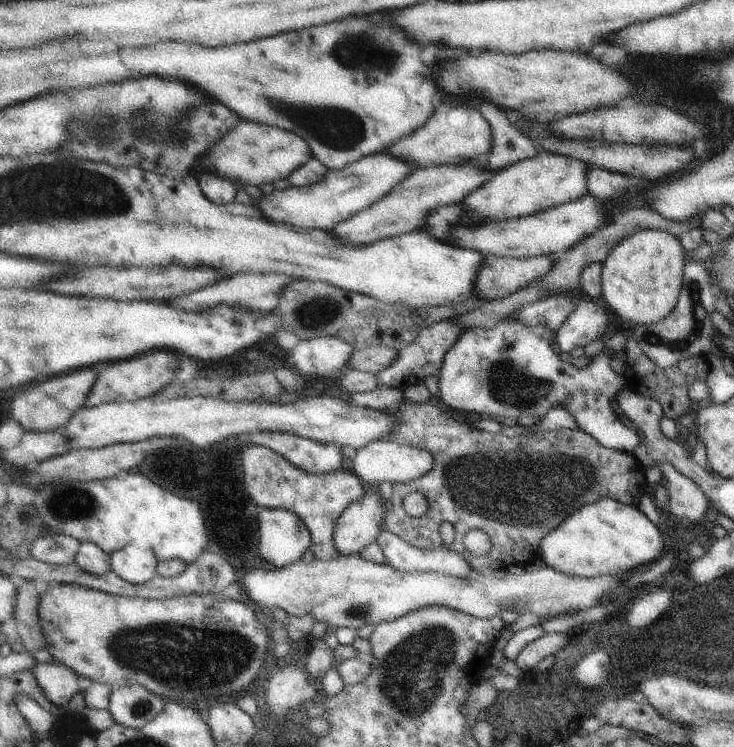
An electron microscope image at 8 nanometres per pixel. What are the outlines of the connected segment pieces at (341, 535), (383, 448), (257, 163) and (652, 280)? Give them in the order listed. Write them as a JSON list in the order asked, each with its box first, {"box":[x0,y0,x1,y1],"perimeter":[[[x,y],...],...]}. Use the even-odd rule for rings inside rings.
[{"box":[334,492,384,556],"perimeter":[[[380,492],[364,494],[358,502],[352,502],[336,522],[334,546],[341,556],[360,554],[368,544],[377,539],[383,529],[384,510]]]},{"box":[352,439,434,484],"perimeter":[[[388,439],[374,440],[370,444],[357,448],[357,454],[352,460],[354,473],[368,484],[407,483],[426,476],[434,468],[434,458],[428,449],[412,445],[396,444]]]},{"box":[199,121,312,191],"perimeter":[[[241,121],[199,158],[199,175],[211,174],[232,182],[238,191],[246,186],[259,189],[263,184],[290,178],[293,170],[312,158],[311,148],[300,135],[257,122]]]},{"box":[602,230,686,325],"perimeter":[[[642,230],[620,242],[602,263],[602,296],[614,316],[635,325],[660,322],[674,310],[682,280],[686,250],[680,239],[662,230]]]}]

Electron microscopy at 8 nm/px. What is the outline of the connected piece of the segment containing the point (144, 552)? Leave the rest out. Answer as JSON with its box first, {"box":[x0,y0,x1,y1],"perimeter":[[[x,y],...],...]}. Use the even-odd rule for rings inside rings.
{"box":[110,544,158,585],"perimeter":[[[132,544],[111,553],[110,566],[123,580],[141,585],[156,576],[158,560],[152,550]]]}

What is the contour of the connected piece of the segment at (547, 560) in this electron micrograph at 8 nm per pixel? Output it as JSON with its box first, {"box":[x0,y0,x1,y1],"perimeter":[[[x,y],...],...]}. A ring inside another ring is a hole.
{"box":[541,498,666,578],"perimeter":[[[600,498],[571,514],[542,538],[541,566],[568,576],[596,578],[602,574],[626,574],[661,559],[666,553],[661,530],[640,508],[614,498]]]}

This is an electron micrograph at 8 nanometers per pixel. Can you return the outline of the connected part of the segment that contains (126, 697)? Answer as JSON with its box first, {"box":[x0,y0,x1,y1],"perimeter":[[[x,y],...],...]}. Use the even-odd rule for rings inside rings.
{"box":[108,684,169,729],"perimeter":[[[134,684],[113,689],[108,709],[116,723],[141,729],[164,710],[169,701],[148,688]]]}

